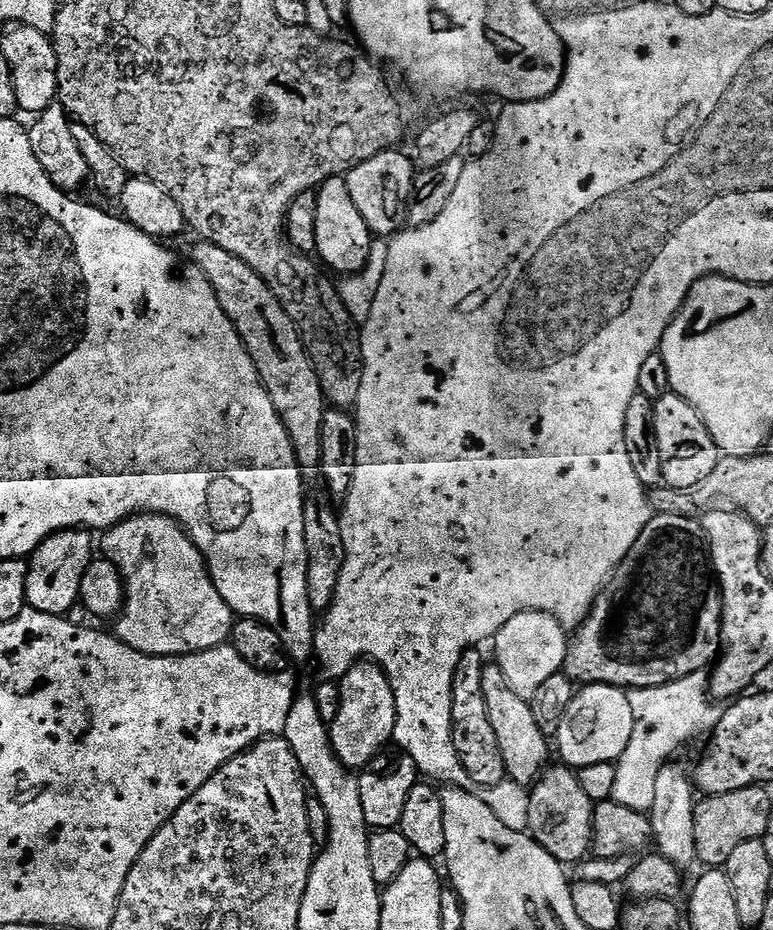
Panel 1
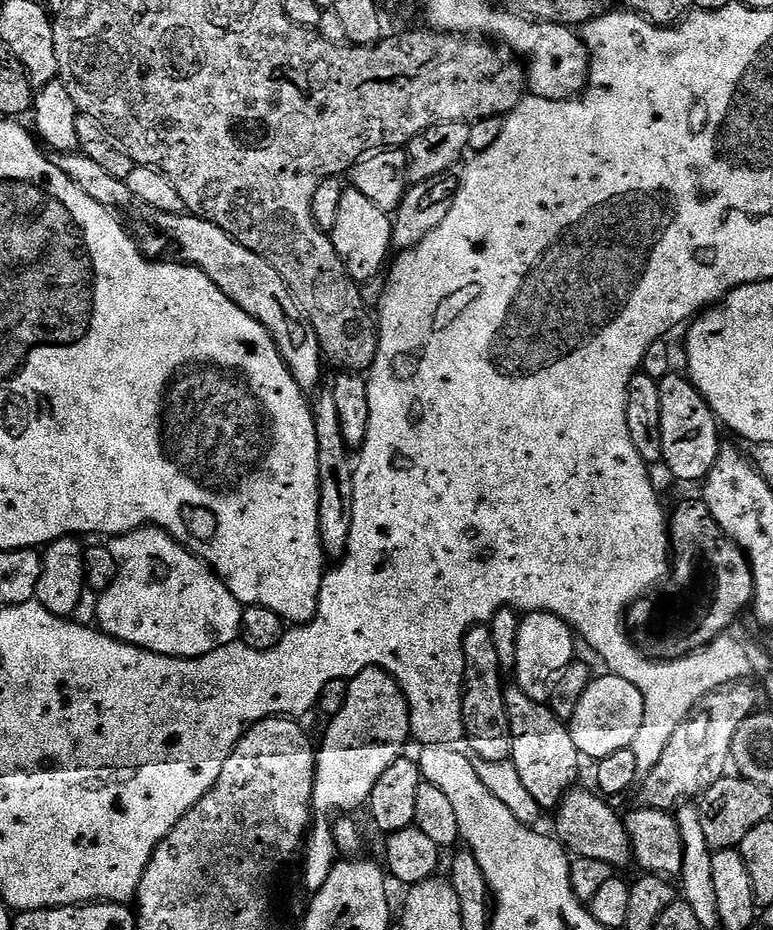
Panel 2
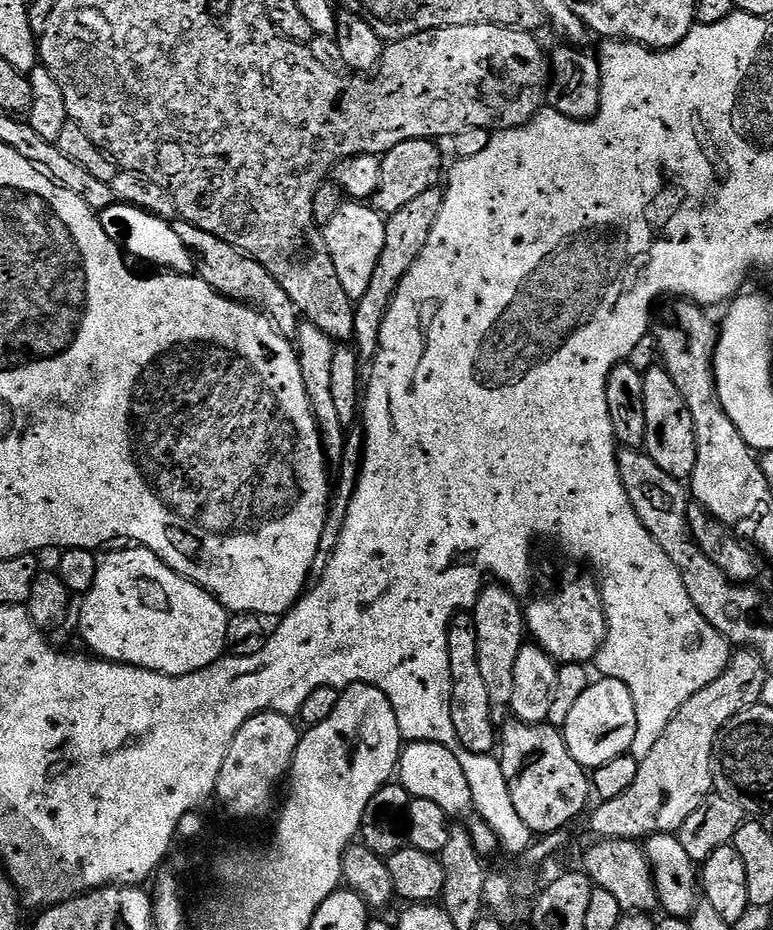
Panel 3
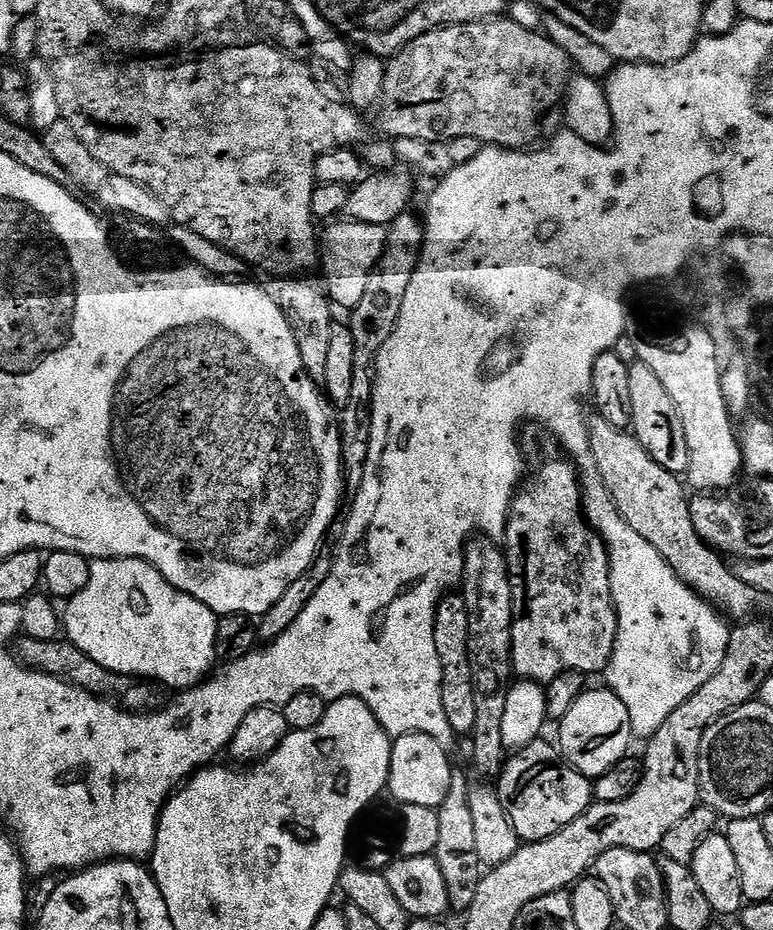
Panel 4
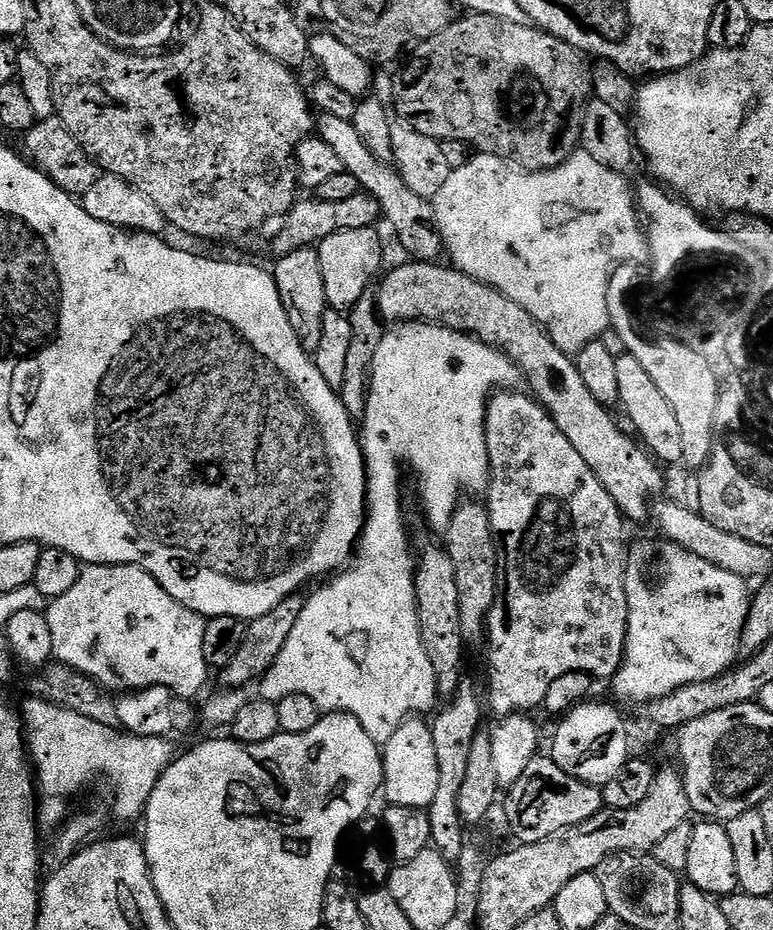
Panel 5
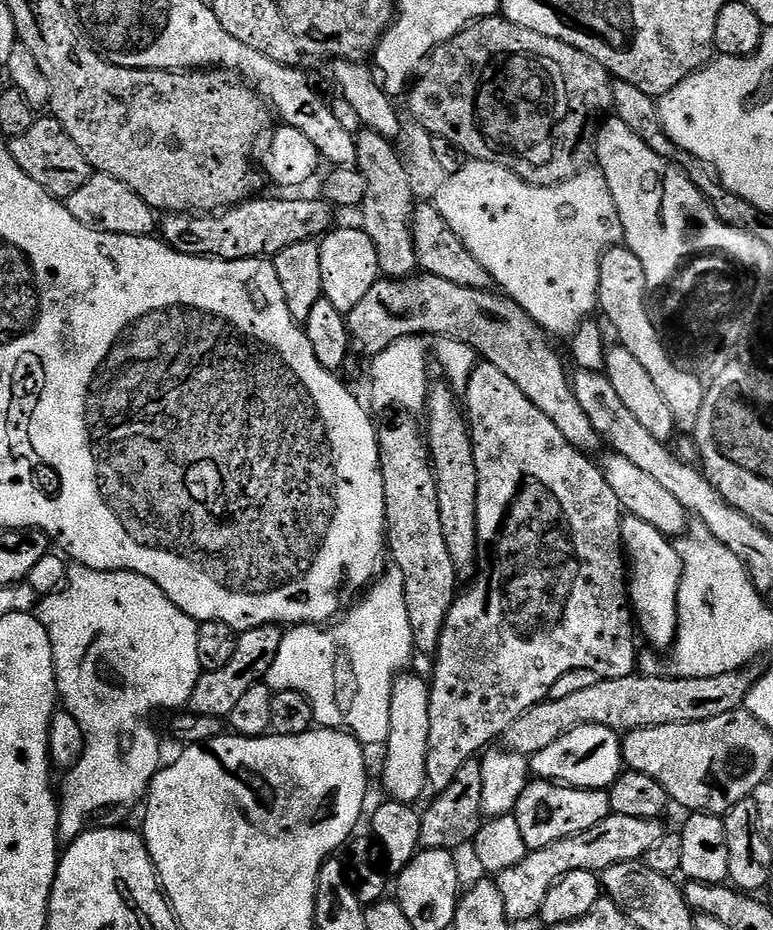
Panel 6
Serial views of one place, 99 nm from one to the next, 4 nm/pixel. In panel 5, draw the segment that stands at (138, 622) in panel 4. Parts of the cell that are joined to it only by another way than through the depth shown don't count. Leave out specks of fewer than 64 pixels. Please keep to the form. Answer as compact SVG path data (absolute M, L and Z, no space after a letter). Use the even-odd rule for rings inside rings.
M89 564L81 567L78 582L66 594L53 599L47 605L46 615L50 626L53 657L59 663L86 674L91 680L97 680L109 690L139 690L150 686L166 686L170 690L174 690L174 694L196 698L196 695L203 690L204 683L208 680L210 667L203 656L203 638L206 635L207 628L205 617L199 616L194 610L190 610L186 606L182 606L182 602L174 602L174 598L170 598L170 594L166 594L166 590L162 590L160 583L149 572L138 566L133 564Z

